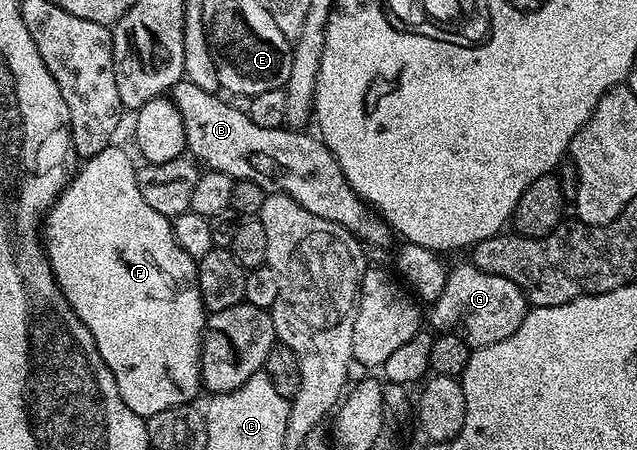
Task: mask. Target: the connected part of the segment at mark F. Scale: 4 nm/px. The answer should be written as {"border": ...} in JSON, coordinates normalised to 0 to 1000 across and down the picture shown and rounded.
{"border":[[[173,324],[160,333],[155,342],[138,349],[115,384],[102,420],[96,427],[96,438],[83,451],[68,489],[68,549],[72,569],[77,571],[77,589],[85,613],[89,616],[89,631],[96,638],[102,667],[115,687],[116,698],[132,716],[143,733],[149,751],[149,769],[162,796],[165,811],[174,822],[181,840],[181,858],[187,858],[187,876],[212,920],[223,929],[232,929],[250,920],[250,911],[262,911],[268,902],[283,898],[301,898],[311,884],[309,869],[317,869],[314,791],[317,747],[322,742],[325,687],[316,647],[309,642],[309,580],[301,578],[295,564],[281,547],[281,538],[272,518],[272,500],[267,482],[250,476],[250,467],[237,467],[231,449],[224,449],[221,429],[221,402],[217,376],[209,376],[210,349],[195,338],[190,329]]]}

